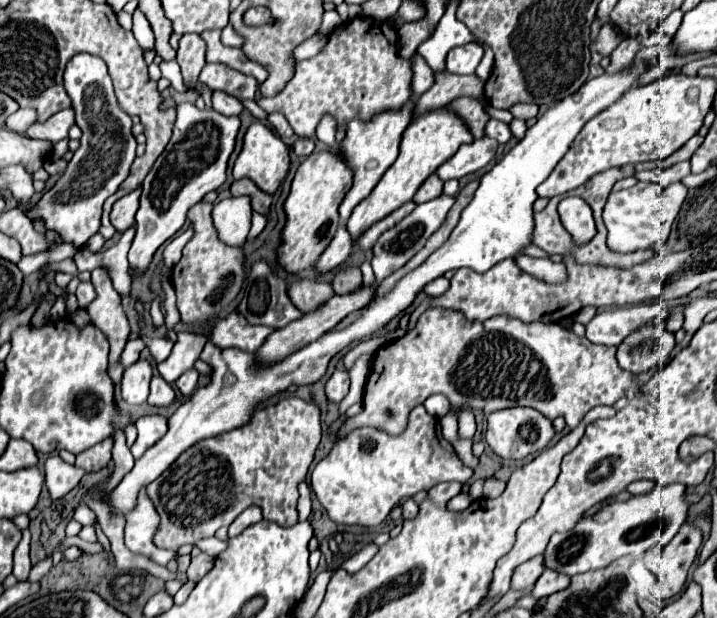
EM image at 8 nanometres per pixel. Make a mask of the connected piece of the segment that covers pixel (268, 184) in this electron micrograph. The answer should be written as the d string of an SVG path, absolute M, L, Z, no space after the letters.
M252 123L244 135L244 145L242 151L234 163L234 179L244 179L248 177L254 181L264 193L274 195L276 189L282 185L290 169L290 149L284 145L284 141L266 125L262 123Z

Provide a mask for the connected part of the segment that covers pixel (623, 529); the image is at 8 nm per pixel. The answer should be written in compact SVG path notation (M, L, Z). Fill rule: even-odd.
M672 483L666 487L656 485L646 495L630 497L624 503L606 505L596 515L584 517L574 529L552 535L544 555L546 567L572 577L578 573L586 573L590 569L602 569L604 565L610 565L622 555L630 555L630 553L640 555L658 543L666 545L678 533L678 529L688 517L690 505L686 501L684 491L686 487L682 483Z

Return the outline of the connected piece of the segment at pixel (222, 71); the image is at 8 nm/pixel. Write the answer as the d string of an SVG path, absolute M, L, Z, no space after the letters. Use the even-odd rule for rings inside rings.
M222 63L204 65L198 75L198 81L208 85L212 91L224 91L240 99L254 99L258 91L258 83L254 81L254 77L234 71Z

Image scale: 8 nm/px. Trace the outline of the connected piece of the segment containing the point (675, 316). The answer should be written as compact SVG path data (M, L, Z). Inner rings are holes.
M682 305L672 307L672 315L670 315L670 319L666 321L666 329L668 329L670 333L676 333L676 331L682 327L682 323L684 323L684 317L682 317L680 309L682 309Z

